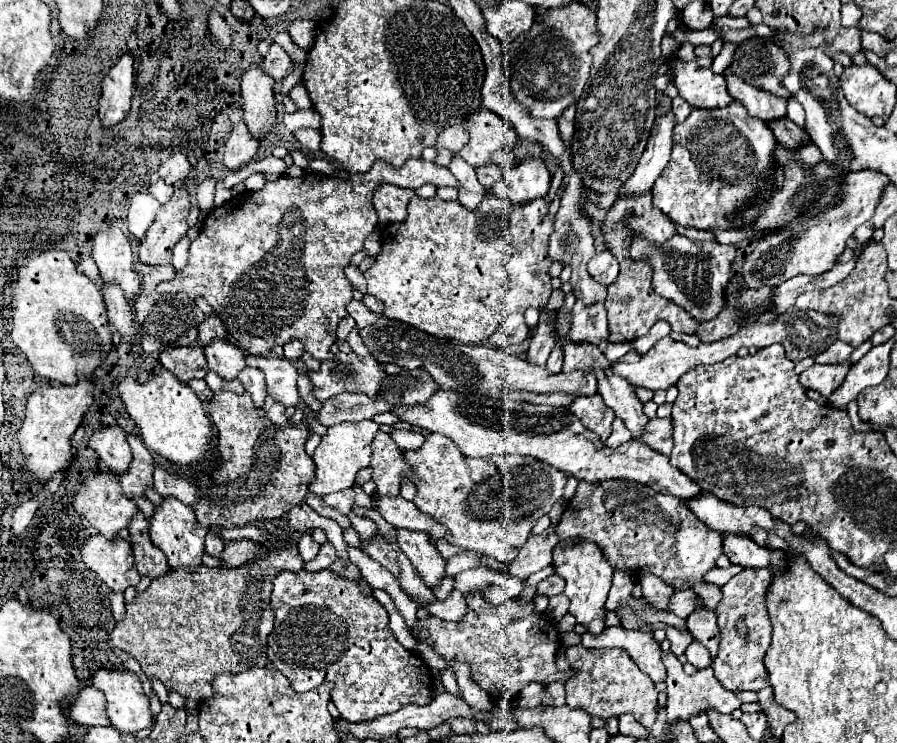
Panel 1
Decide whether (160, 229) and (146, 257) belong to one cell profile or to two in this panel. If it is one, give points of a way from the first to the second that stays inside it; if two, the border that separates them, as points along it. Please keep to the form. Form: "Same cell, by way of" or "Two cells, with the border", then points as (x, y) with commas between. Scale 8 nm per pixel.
Same cell, by way of (149, 244)

